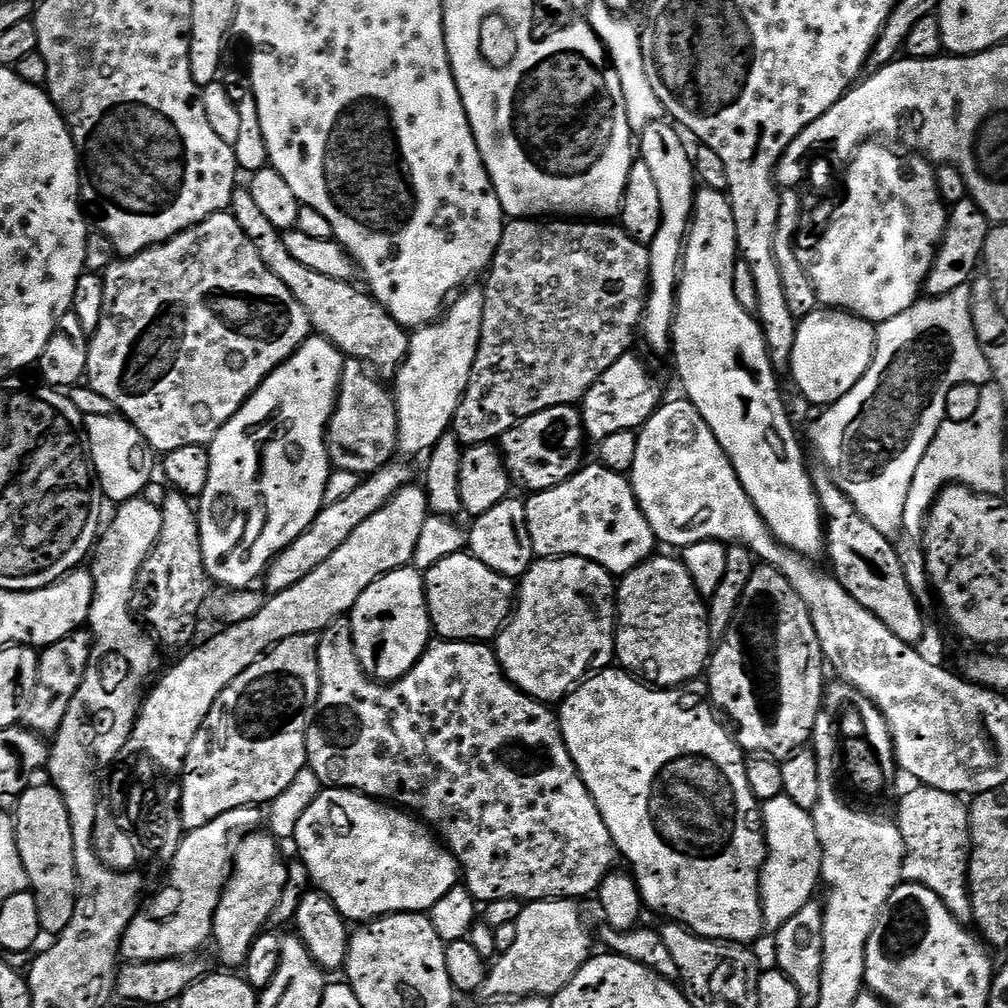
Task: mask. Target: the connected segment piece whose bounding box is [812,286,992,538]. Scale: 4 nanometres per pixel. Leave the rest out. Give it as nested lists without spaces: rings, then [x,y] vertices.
[[[965,286],[950,290],[945,296],[920,298],[902,314],[879,325],[872,361],[866,374],[858,378],[858,386],[838,398],[838,402],[827,405],[812,424],[812,444],[820,455],[819,463],[828,469],[838,490],[856,507],[856,513],[883,536],[895,537],[904,527],[902,510],[906,506],[906,494],[910,492],[910,482],[922,454],[926,454],[934,434],[946,419],[946,394],[950,386],[983,386],[991,381],[992,371],[974,334],[971,297],[971,287]]]

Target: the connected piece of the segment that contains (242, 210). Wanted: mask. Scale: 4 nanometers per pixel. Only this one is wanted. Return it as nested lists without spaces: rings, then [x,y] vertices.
[[[237,187],[232,195],[230,211],[234,222],[242,226],[242,234],[246,234],[254,250],[258,250],[258,258],[262,258],[262,262],[266,262],[266,266],[283,282],[286,290],[290,290],[290,294],[302,302],[302,310],[306,310],[315,335],[326,337],[345,357],[362,360],[377,373],[395,373],[408,357],[409,329],[403,328],[363,287],[355,288],[355,283],[318,274],[295,260],[290,250],[286,250],[282,233],[263,216],[247,187]]]

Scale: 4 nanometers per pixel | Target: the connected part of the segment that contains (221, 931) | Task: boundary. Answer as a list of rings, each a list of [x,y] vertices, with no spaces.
[[[264,830],[247,833],[235,845],[232,874],[220,895],[212,923],[212,940],[225,969],[243,969],[244,963],[248,961],[252,943],[265,931],[270,914],[282,898],[288,865],[284,860],[280,861],[279,847],[281,848],[281,845],[276,837]]]

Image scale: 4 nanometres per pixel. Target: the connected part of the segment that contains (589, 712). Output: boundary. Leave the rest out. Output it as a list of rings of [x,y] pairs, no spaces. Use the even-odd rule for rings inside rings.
[[[609,666],[602,672],[589,675],[576,685],[558,704],[560,733],[568,747],[570,758],[590,790],[602,818],[616,843],[617,853],[628,859],[627,867],[640,888],[640,896],[649,909],[665,912],[669,921],[690,929],[694,934],[711,940],[723,940],[729,944],[751,945],[763,931],[763,908],[760,905],[760,867],[768,855],[768,844],[764,840],[764,821],[761,801],[750,794],[750,782],[746,782],[746,756],[732,738],[732,733],[718,719],[709,697],[703,691],[695,692],[692,686],[657,688],[641,682],[637,677]]]

